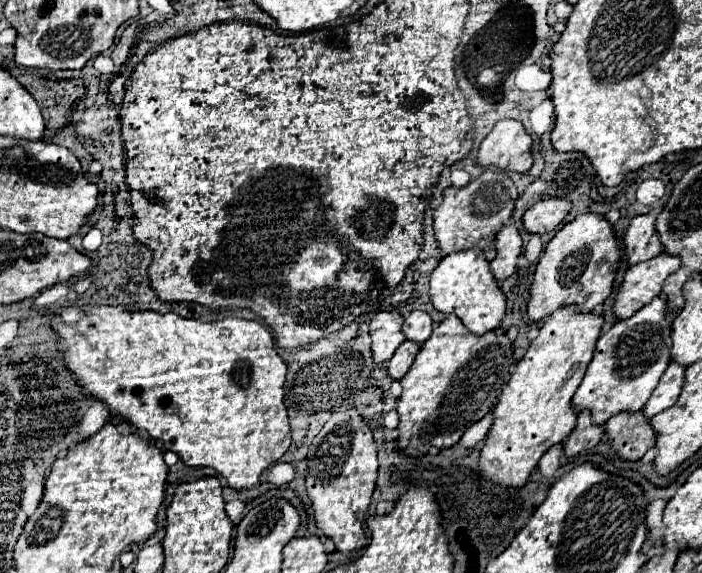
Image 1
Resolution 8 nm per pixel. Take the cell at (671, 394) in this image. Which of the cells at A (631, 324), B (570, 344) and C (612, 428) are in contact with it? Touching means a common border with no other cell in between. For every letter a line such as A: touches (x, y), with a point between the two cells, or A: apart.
A: touches (656, 385)
B: apart
C: touches (644, 414)

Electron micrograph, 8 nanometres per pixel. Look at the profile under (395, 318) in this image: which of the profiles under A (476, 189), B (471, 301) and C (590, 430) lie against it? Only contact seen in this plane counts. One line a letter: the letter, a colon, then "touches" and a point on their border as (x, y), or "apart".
A: apart
B: apart
C: apart

